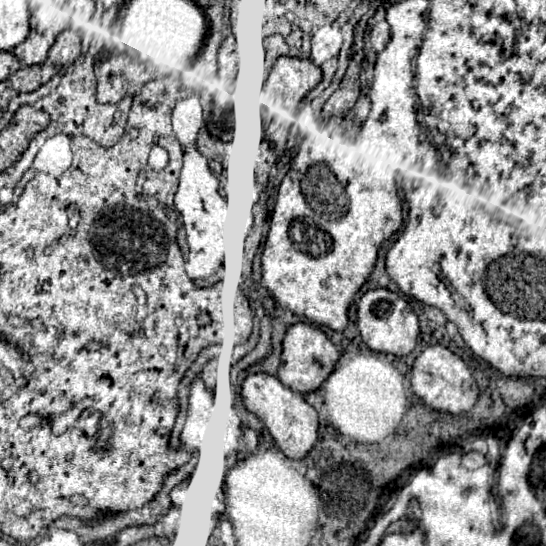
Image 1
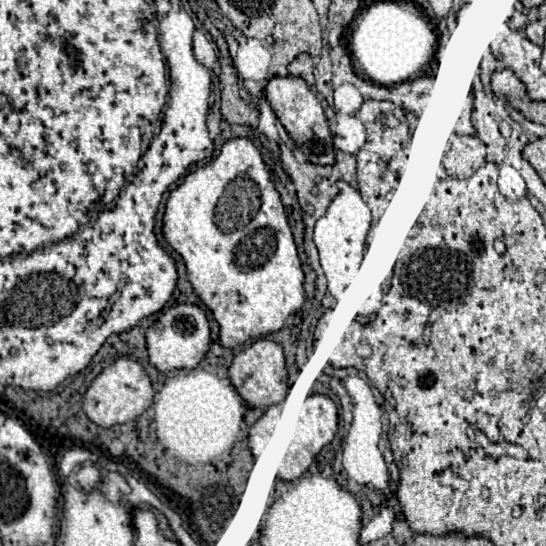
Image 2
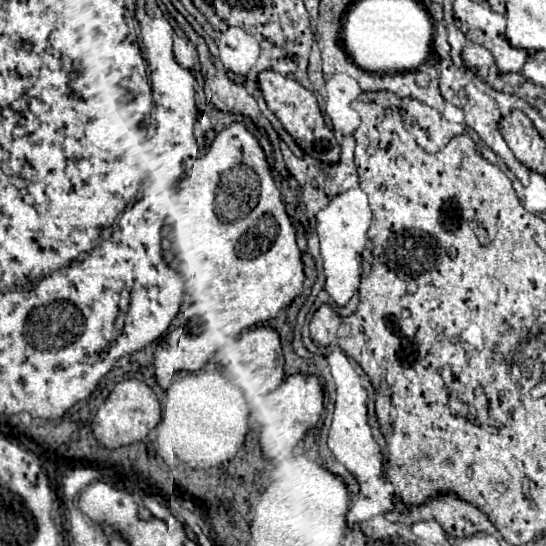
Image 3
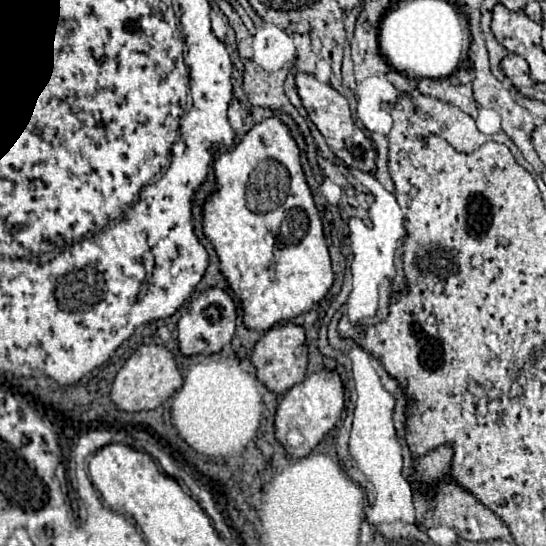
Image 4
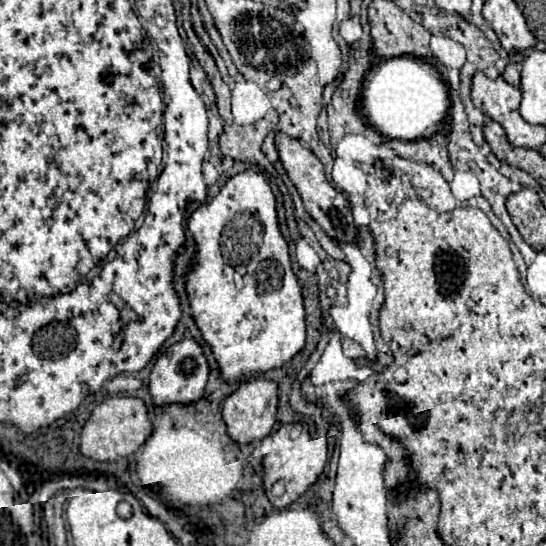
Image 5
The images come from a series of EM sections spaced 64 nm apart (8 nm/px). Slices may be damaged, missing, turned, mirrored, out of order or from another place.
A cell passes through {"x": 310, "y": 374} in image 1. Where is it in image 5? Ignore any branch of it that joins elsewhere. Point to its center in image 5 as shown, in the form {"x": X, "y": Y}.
{"x": 250, "y": 412}

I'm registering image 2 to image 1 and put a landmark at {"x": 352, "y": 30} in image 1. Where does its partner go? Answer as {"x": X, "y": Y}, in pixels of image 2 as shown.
{"x": 226, "y": 47}

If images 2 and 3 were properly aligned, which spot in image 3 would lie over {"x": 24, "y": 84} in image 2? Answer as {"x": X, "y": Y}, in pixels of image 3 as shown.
{"x": 22, "y": 112}

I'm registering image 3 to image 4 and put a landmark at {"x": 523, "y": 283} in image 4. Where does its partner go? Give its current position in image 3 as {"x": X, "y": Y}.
{"x": 499, "y": 273}

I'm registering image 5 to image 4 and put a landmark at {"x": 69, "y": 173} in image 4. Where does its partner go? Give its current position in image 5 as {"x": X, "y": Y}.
{"x": 41, "y": 224}

